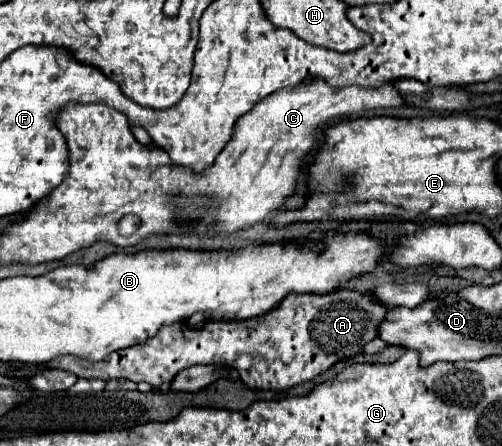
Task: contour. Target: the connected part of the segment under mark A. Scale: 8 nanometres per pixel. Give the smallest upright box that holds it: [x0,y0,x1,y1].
[42,290,388,390]

